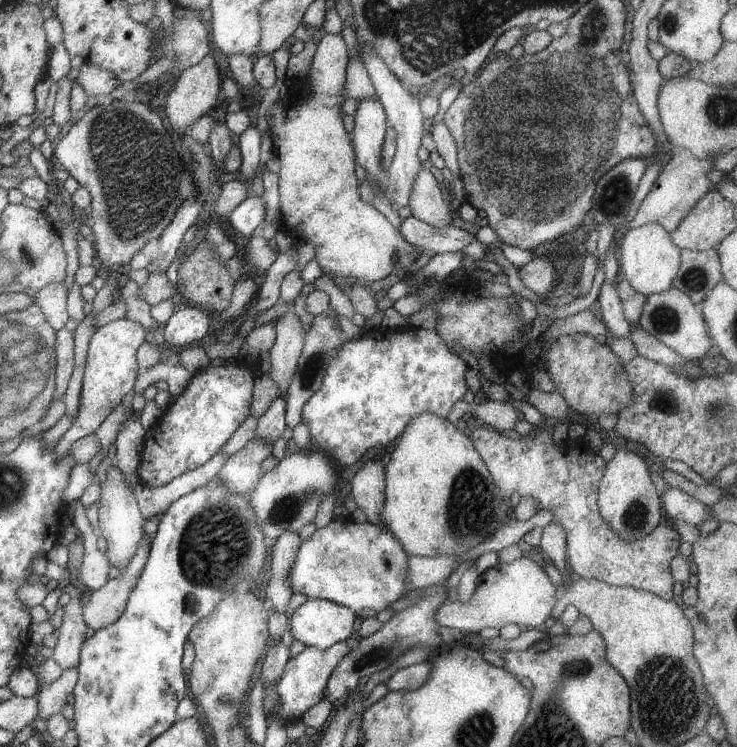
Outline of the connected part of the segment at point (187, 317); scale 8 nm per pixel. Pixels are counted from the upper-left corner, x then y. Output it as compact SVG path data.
M187 306L174 312L163 326L163 341L171 349L179 350L195 344L209 330L210 313L200 307Z

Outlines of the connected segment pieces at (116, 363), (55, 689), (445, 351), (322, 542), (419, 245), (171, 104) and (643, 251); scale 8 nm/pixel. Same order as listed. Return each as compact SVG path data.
M125 317L109 321L95 329L86 350L79 406L75 418L70 428L57 440L53 448L57 458L66 455L72 442L93 433L113 408L121 404L122 398L131 392L140 371L136 361L136 350L144 338L145 328Z
M65 669L59 678L47 685L43 685L37 692L38 711L36 715L25 725L25 728L32 728L33 722L39 720L47 720L51 715L61 714L63 707L66 705L65 700L72 692L78 677L77 669Z
M376 325L367 326L359 340L344 339L325 369L320 387L302 406L300 418L309 424L311 443L315 442L317 449L329 455L336 468L347 468L357 462L367 448L383 448L398 438L413 417L431 413L445 419L451 406L462 400L468 389L463 379L466 369L466 363L440 341L434 330L411 326L380 330Z
M329 521L327 526L314 529L307 540L300 541L294 563L286 578L293 593L305 594L309 599L325 599L350 608L355 613L361 608L376 612L386 609L389 604L408 592L406 587L407 554L400 542L381 525Z
M411 215L402 220L398 229L406 242L412 244L419 252L423 250L433 250L435 253L460 251L469 242L476 240L474 234L458 227L435 229Z
M211 52L207 53L197 64L180 72L173 90L166 96L164 112L170 126L181 140L185 136L184 130L197 122L207 110L214 106L217 92L219 92L219 74L217 74L217 66Z
M645 223L622 230L618 236L620 276L628 280L633 290L647 296L671 287L672 278L680 265L680 248L673 244L670 233L660 224Z

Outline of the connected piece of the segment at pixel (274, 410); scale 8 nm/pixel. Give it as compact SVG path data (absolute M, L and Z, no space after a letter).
M275 397L267 407L267 410L258 418L253 439L259 439L264 443L273 443L285 428L284 416L286 404L283 397Z

